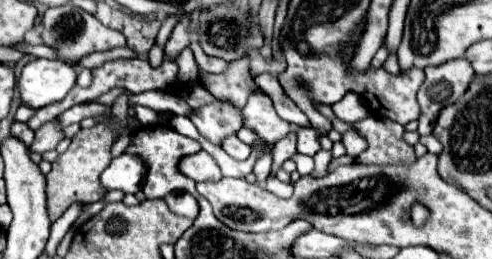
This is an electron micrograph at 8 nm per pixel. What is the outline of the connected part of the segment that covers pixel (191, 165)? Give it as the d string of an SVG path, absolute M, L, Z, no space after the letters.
M199 151L195 155L183 157L179 163L181 173L191 175L193 181L219 181L221 179L221 169L215 163L215 159L207 151Z

